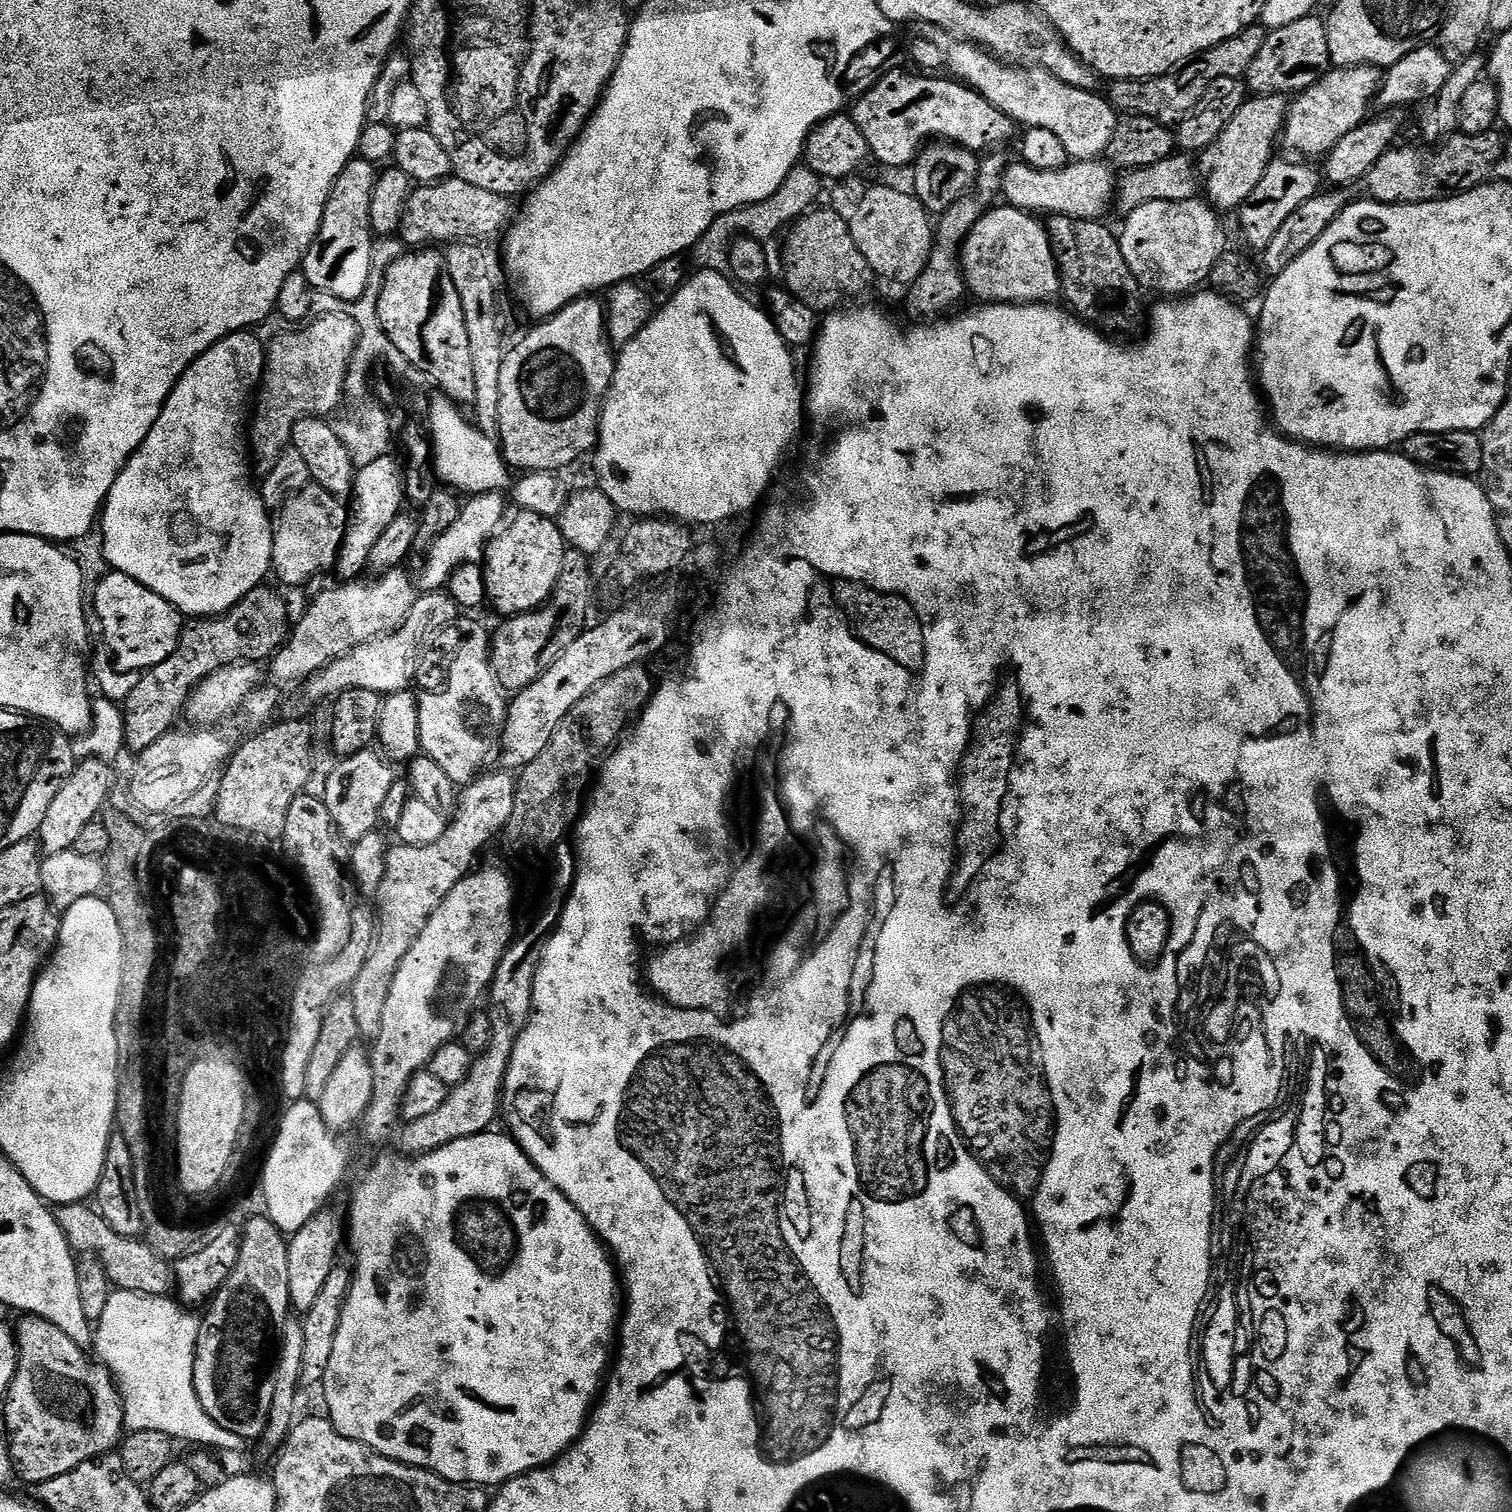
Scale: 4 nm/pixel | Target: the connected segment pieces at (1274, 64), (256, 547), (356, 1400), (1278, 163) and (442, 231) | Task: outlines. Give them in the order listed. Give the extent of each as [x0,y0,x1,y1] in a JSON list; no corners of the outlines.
[[1246,14,1332,98],[102,331,274,618],[322,1131,622,1486],[1238,159,1321,249],[399,178,514,246]]

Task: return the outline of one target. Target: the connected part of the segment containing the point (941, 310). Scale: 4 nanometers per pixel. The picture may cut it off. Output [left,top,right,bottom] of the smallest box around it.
[907,154,1008,318]

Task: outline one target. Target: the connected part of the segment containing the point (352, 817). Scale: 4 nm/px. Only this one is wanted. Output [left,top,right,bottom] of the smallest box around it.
[322,750,394,841]

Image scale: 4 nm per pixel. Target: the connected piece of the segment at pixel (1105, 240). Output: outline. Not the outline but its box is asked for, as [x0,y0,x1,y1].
[1046,216,1146,337]

